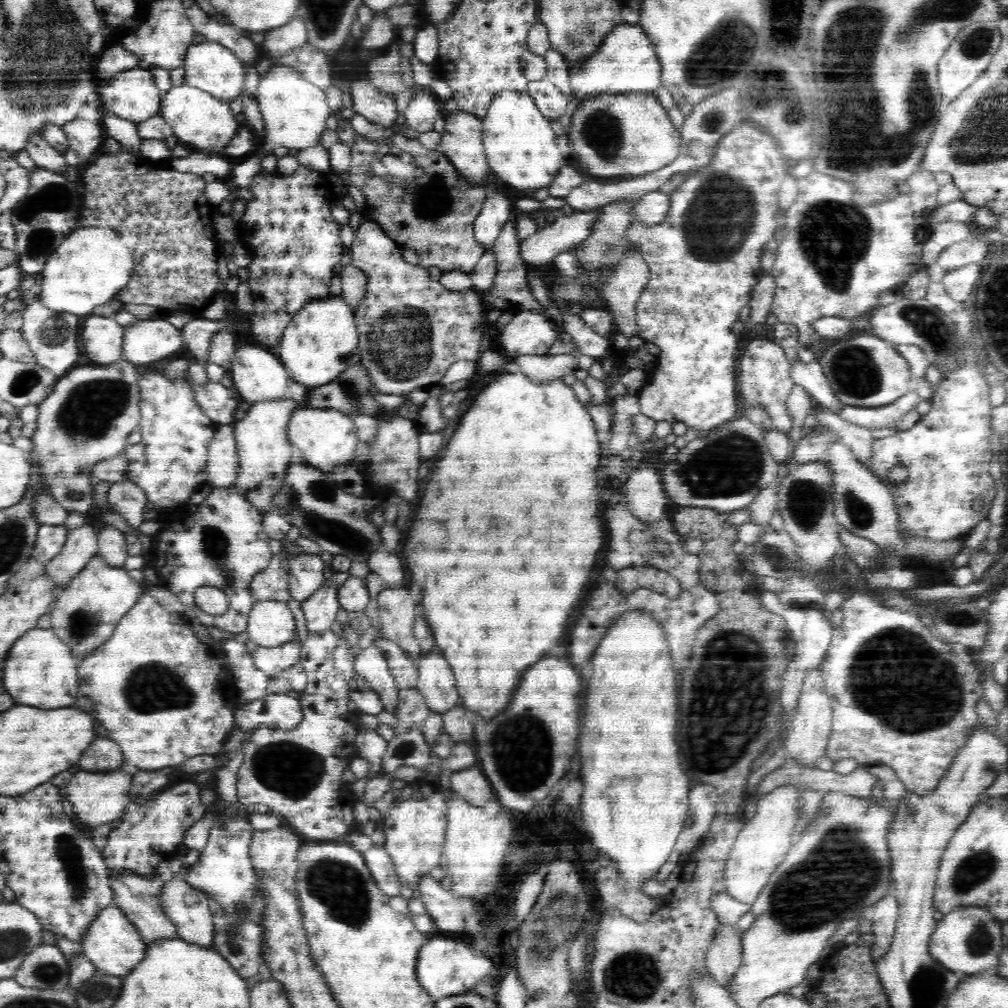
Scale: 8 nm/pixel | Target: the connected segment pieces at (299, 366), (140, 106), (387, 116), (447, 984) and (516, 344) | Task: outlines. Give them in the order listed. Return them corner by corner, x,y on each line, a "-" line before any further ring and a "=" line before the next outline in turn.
330,295
312,299
299,310
279,339
278,356
290,378
304,386
320,387
330,383
348,368
348,358
358,346
359,334
355,322
355,310
348,307
342,295
=
136,67
120,72
97,93
102,106
120,118
138,123
160,114
162,92
148,69
=
364,76
351,83
349,98
353,100
353,109
357,115
362,115
382,127
395,128
398,110
394,94
380,91
=
432,935
420,948
416,963
417,981
426,993
430,994
432,1001
445,999
446,996
456,996
464,992
474,992
477,982
490,975
492,962
488,956
474,950
471,945
456,942
450,938
440,938
=
515,308
515,315
498,336
499,347
507,358
546,355
556,342
554,322
540,312

